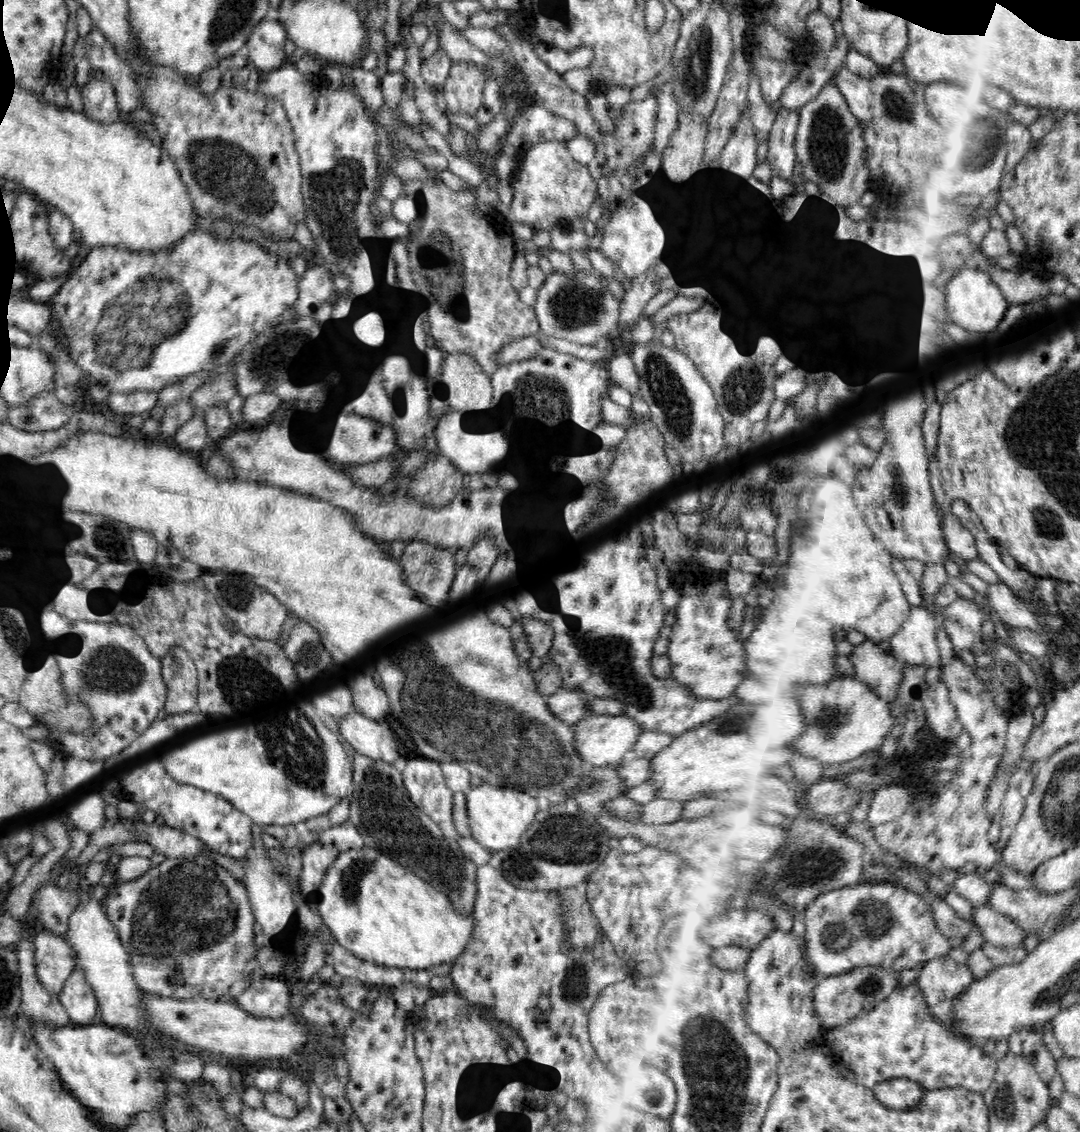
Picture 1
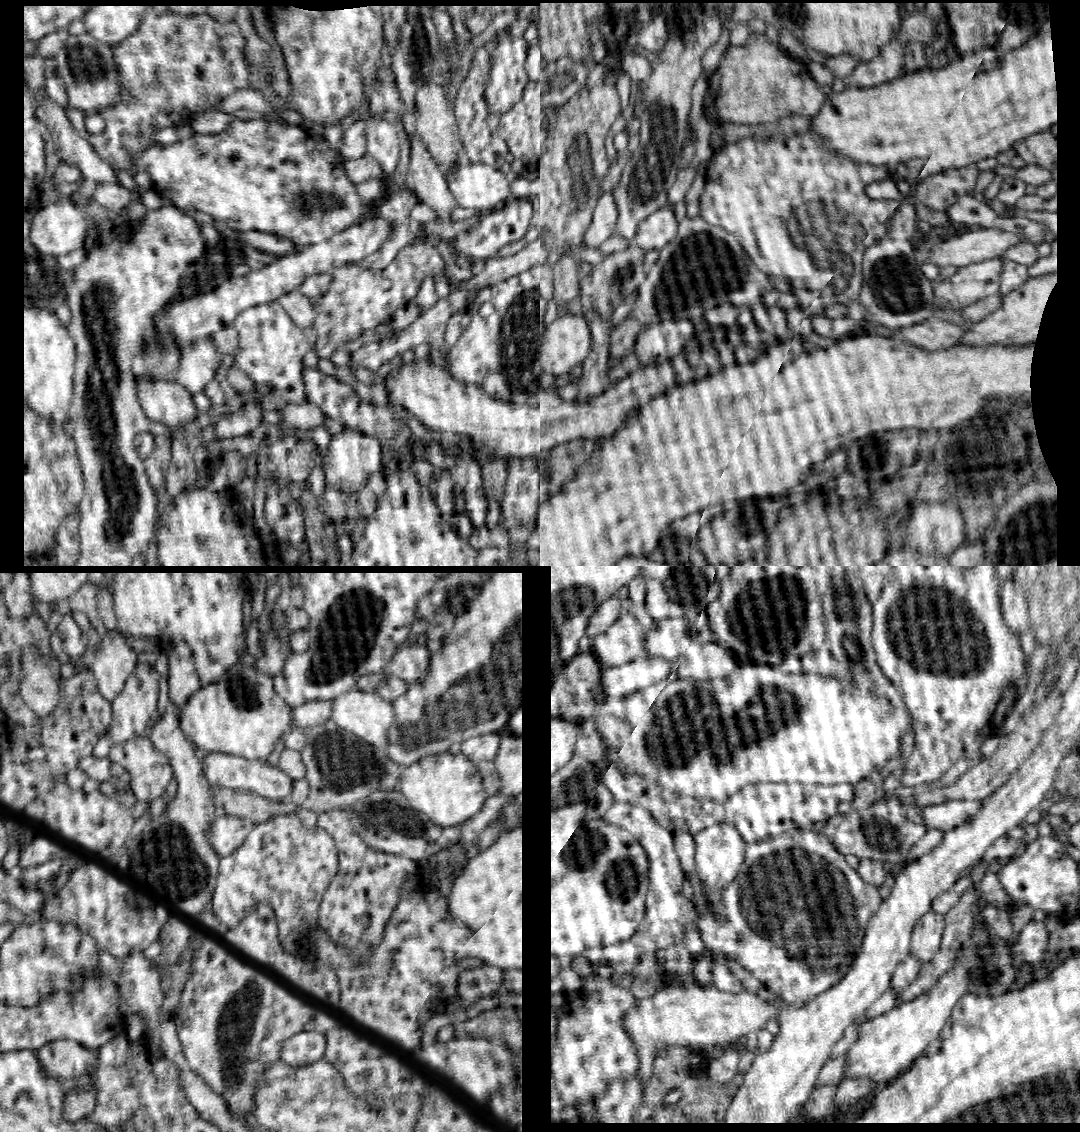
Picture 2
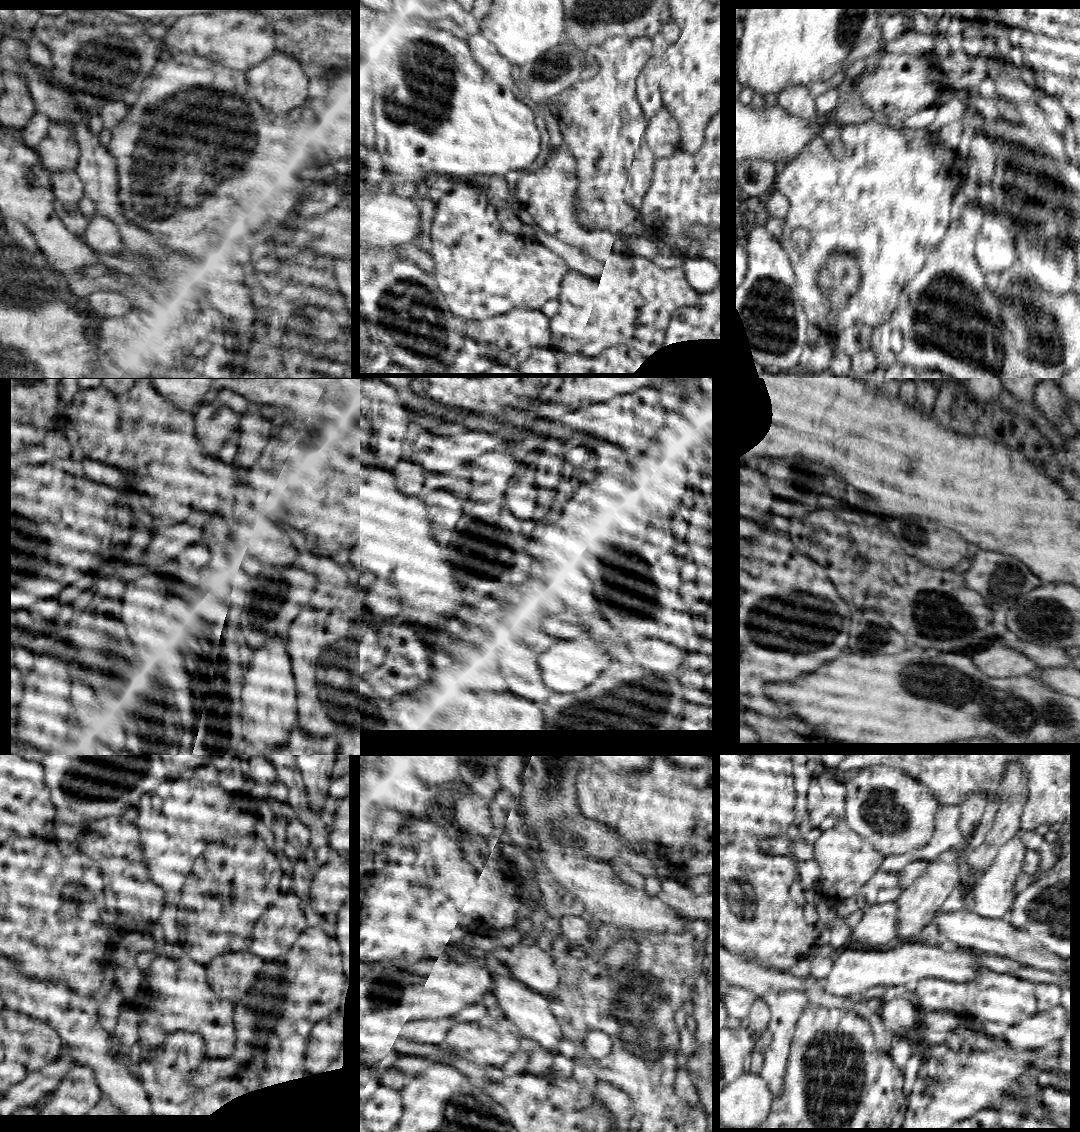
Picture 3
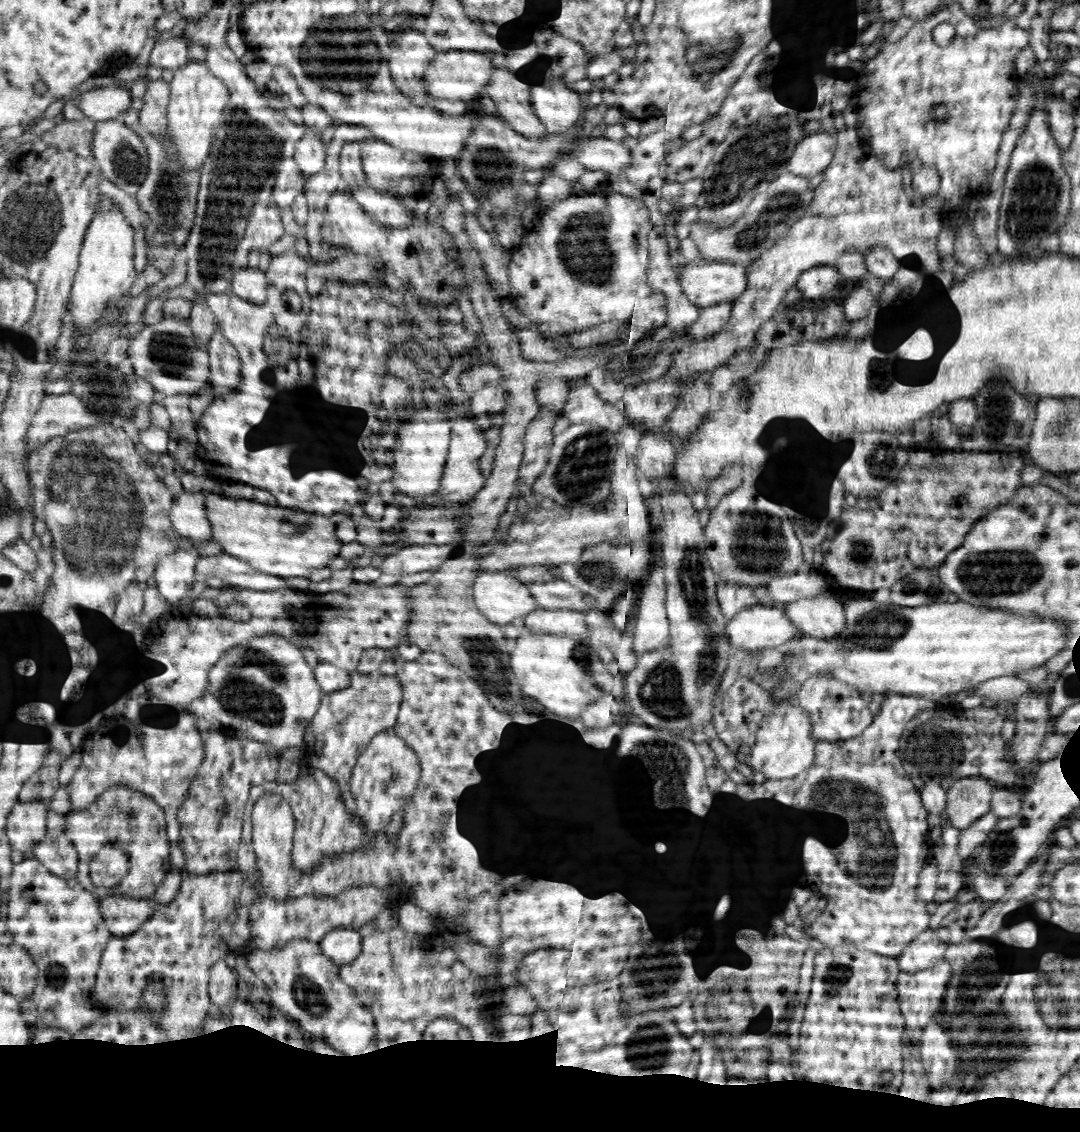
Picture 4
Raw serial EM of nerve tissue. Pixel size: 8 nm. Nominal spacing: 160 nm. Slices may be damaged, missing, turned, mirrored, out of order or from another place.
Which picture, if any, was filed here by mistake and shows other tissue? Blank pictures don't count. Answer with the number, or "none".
none

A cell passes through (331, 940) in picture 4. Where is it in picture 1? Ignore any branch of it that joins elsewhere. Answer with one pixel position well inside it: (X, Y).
(646, 1089)

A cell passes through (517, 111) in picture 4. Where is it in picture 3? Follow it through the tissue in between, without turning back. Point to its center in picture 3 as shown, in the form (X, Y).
(922, 899)

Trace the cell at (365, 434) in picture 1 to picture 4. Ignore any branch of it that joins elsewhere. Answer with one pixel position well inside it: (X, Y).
(817, 280)

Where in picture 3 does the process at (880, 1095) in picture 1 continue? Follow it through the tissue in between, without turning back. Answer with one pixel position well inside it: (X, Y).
(232, 976)

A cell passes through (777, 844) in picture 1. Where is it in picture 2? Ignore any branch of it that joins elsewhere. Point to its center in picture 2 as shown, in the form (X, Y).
(226, 834)

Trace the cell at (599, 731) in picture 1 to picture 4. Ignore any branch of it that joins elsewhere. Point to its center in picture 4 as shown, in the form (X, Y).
(501, 599)

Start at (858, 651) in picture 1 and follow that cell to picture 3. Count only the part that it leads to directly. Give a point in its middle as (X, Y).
(526, 1007)

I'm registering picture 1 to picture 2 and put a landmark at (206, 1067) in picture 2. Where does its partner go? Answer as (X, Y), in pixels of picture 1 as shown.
(748, 1096)

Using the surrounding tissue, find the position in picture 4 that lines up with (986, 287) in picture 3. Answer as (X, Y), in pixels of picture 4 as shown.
(804, 197)

